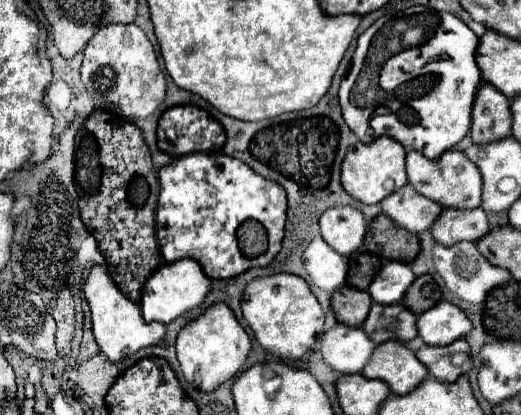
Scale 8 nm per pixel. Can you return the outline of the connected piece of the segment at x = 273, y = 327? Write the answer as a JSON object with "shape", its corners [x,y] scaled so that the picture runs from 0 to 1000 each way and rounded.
{"shape":[[[530,658],[480,677],[464,711],[464,754],[495,827],[537,865],[576,865],[603,831],[622,783],[622,749],[607,711],[580,667],[560,658]]]}

